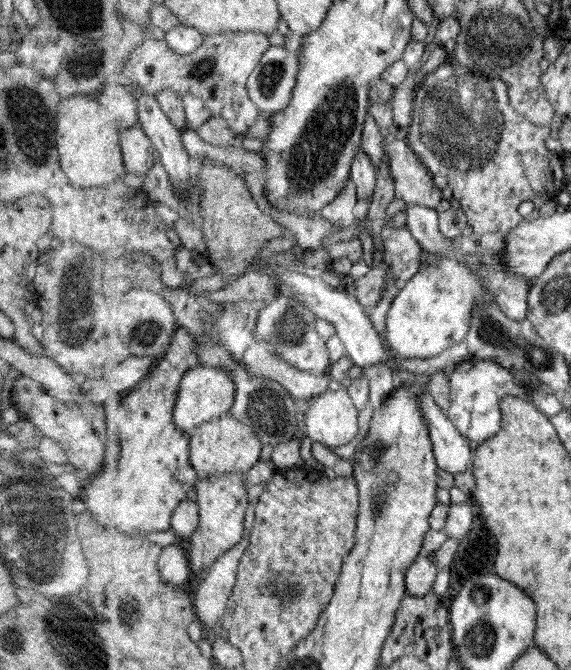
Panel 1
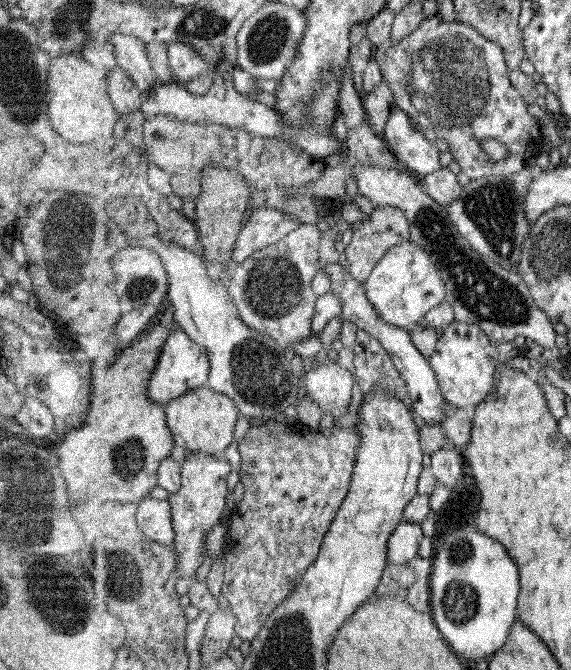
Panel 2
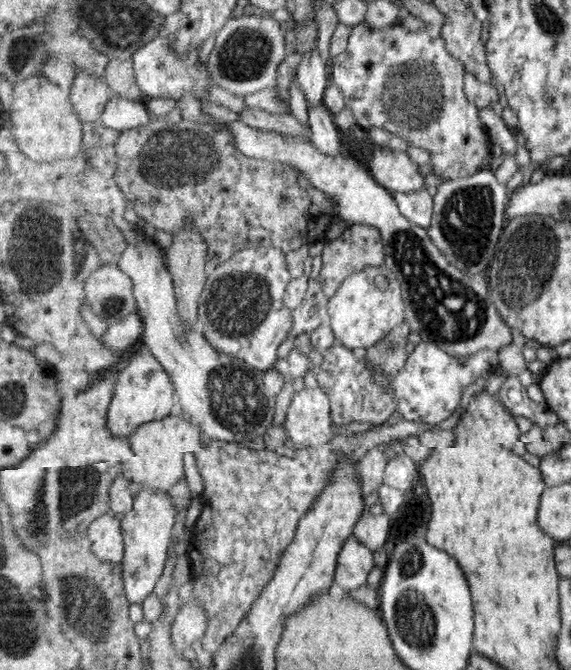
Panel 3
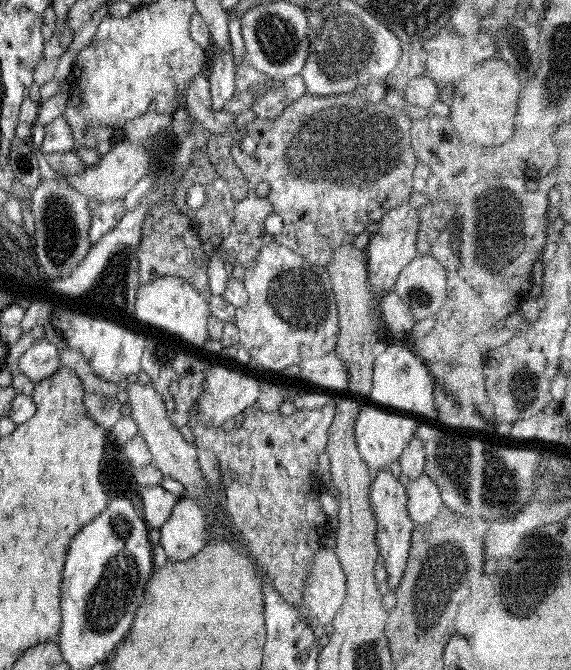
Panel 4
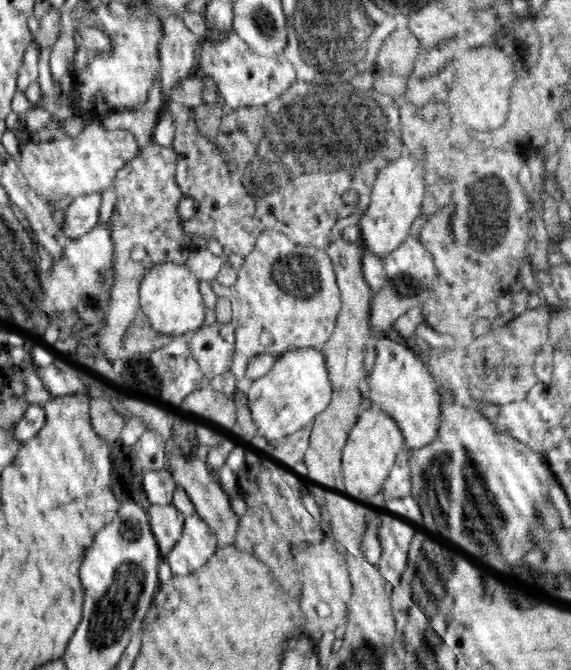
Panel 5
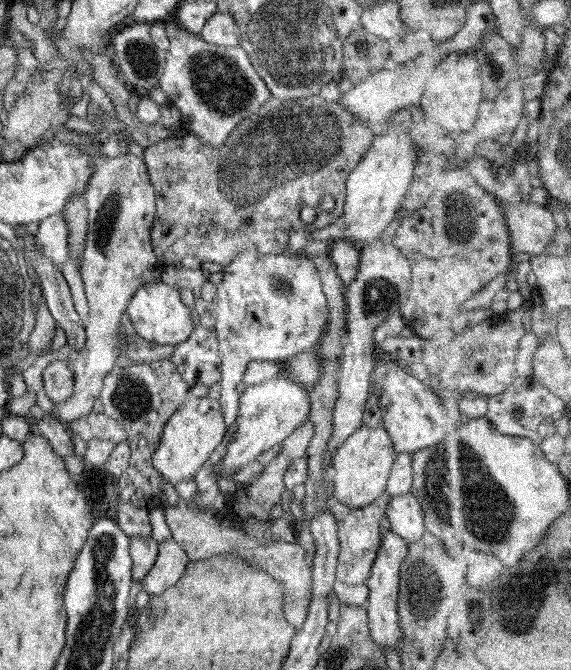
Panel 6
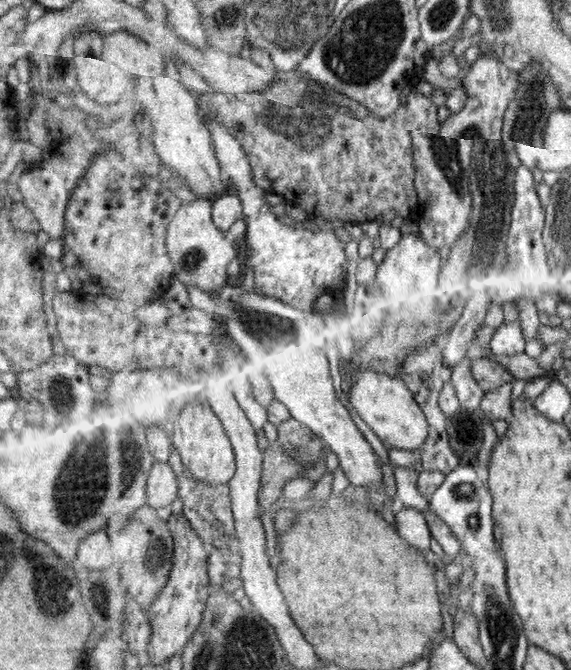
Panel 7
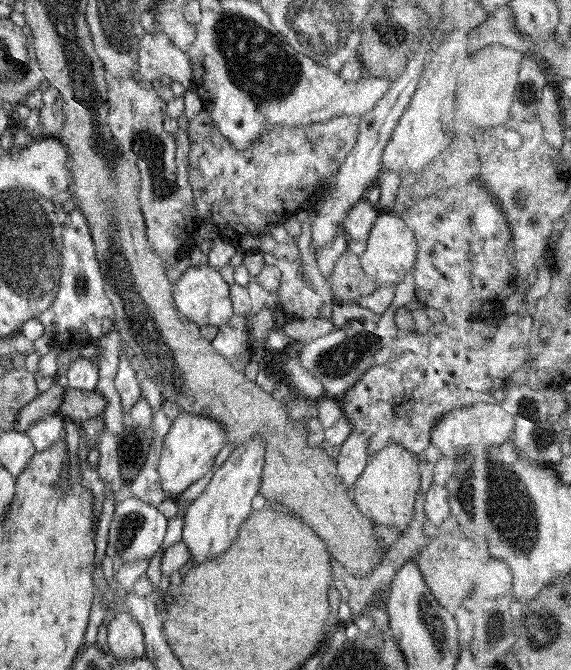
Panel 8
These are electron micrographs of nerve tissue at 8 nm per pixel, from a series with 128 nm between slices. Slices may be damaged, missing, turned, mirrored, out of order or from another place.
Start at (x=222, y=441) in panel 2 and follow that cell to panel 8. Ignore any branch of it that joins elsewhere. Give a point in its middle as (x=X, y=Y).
(x=387, y=490)

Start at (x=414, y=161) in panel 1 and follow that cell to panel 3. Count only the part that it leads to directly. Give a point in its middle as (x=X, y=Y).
(x=394, y=170)

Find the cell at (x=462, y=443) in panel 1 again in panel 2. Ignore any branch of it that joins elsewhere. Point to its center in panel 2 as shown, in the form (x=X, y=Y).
(x=428, y=403)

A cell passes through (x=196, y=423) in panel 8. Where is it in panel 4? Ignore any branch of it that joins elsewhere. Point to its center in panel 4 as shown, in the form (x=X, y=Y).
(x=232, y=386)

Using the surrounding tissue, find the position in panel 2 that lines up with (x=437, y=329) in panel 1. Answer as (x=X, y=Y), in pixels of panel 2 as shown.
(x=425, y=289)

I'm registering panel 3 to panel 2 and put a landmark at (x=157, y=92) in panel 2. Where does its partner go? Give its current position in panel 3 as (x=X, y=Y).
(x=122, y=113)

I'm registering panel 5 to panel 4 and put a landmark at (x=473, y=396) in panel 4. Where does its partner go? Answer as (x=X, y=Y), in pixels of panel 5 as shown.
(x=466, y=382)

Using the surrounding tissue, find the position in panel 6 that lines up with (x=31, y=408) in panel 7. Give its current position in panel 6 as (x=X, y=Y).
(x=547, y=428)

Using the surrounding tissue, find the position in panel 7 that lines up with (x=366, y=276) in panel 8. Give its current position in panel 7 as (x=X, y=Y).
(x=223, y=256)

